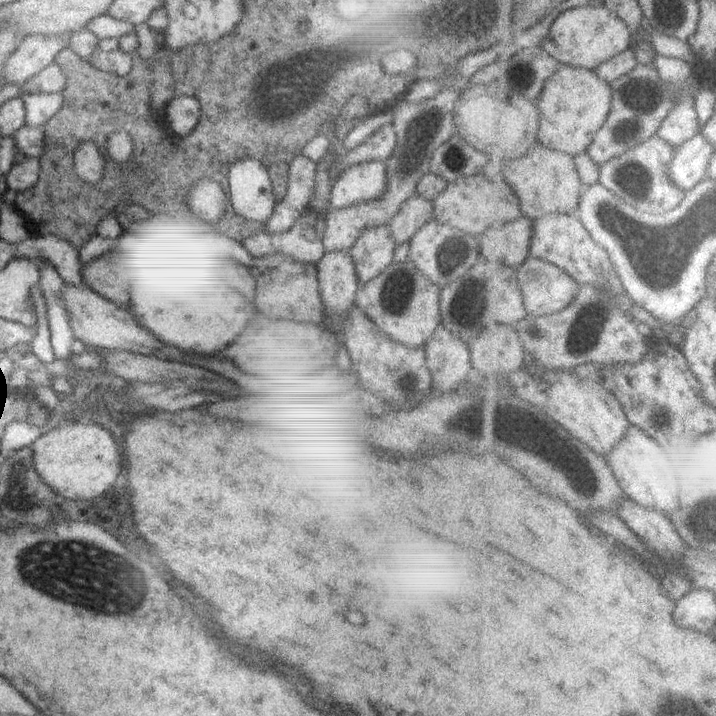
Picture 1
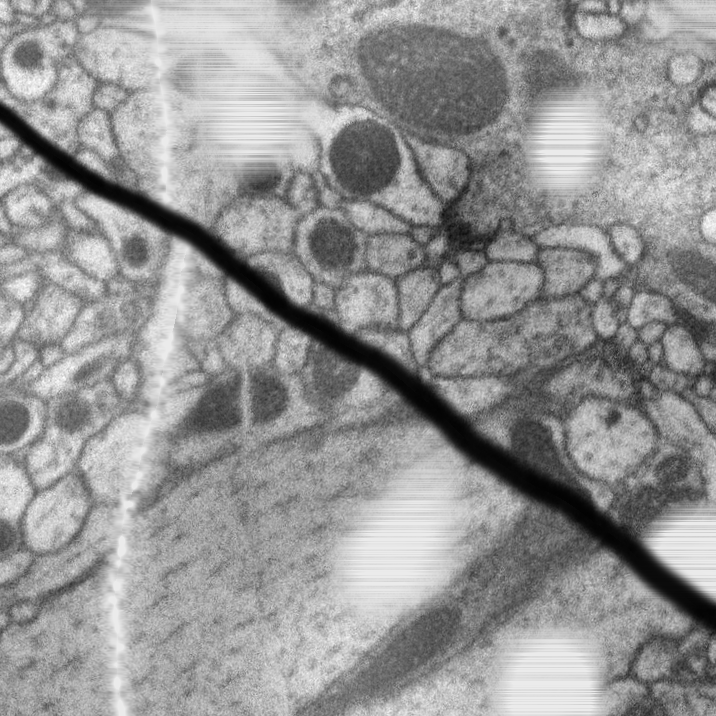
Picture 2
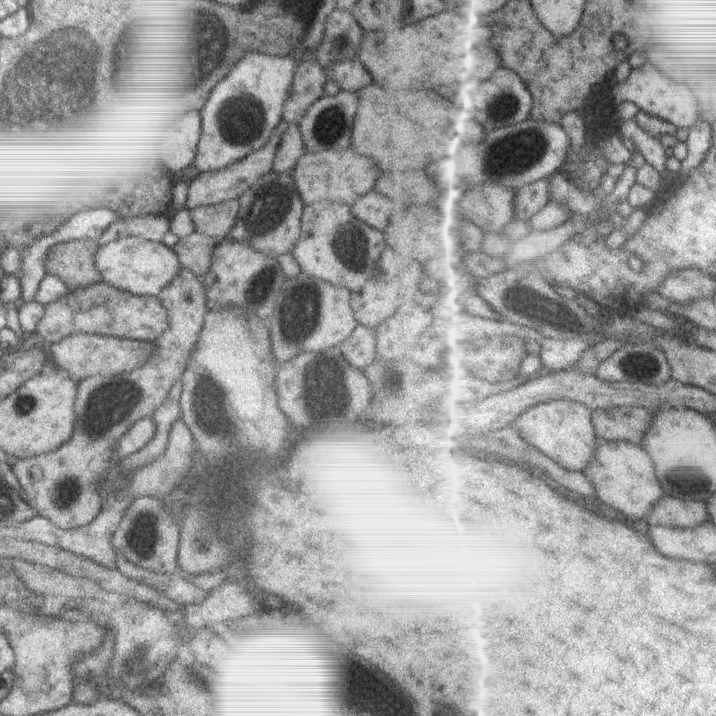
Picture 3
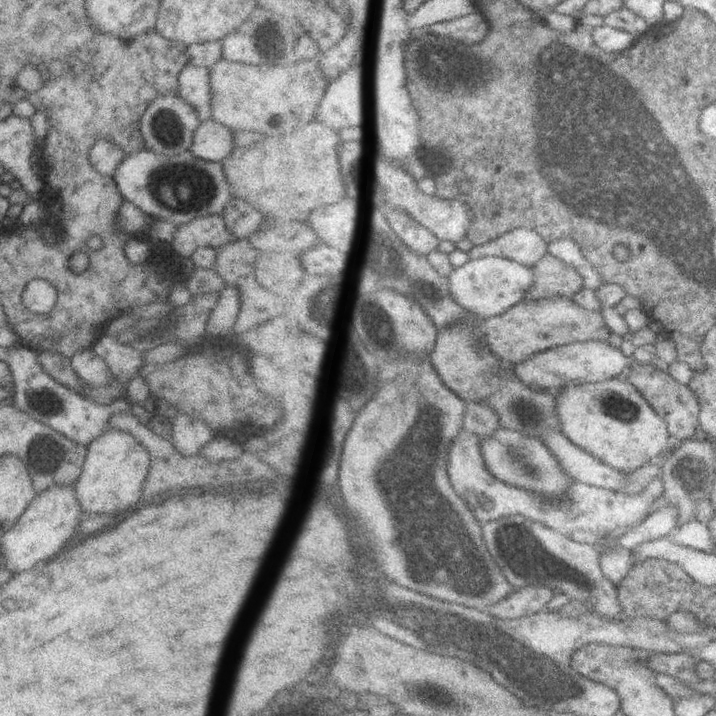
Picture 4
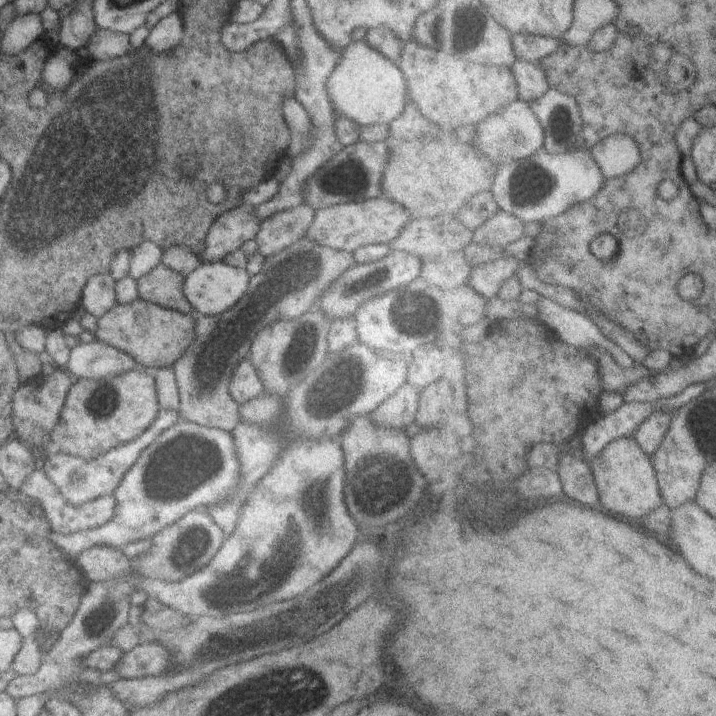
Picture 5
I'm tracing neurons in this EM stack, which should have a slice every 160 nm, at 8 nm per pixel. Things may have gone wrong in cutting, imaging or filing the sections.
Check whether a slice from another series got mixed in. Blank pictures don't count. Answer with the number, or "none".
none

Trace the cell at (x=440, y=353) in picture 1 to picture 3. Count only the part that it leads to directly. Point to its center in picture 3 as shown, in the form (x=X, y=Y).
(x=356, y=350)

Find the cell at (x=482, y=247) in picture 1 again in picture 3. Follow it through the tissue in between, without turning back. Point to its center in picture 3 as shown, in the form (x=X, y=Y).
(x=373, y=210)

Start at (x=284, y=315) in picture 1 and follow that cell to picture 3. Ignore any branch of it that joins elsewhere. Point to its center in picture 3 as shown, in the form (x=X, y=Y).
(x=192, y=251)

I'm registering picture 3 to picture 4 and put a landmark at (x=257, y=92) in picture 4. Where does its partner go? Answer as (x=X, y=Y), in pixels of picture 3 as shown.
(x=416, y=48)

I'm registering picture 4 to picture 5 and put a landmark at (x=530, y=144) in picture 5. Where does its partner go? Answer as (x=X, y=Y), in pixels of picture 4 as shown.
(x=200, y=147)

